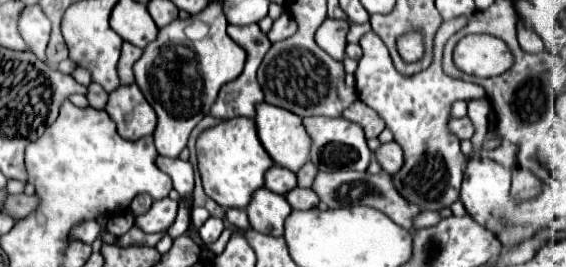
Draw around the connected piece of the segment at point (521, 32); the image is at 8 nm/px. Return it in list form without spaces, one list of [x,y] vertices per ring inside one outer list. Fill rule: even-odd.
[[[521,19],[517,21],[517,37],[519,37],[521,49],[525,49],[527,53],[541,53],[545,49],[543,39],[537,33],[533,33]]]

